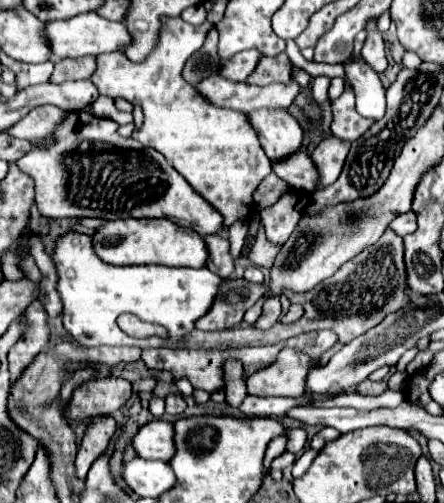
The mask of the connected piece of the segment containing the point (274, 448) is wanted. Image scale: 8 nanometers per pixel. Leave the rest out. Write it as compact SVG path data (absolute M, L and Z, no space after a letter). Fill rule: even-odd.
M280 434L280 436L272 438L272 442L268 444L268 450L266 450L266 458L264 458L266 470L270 470L270 462L286 450L286 442L288 442L288 436L286 434Z

